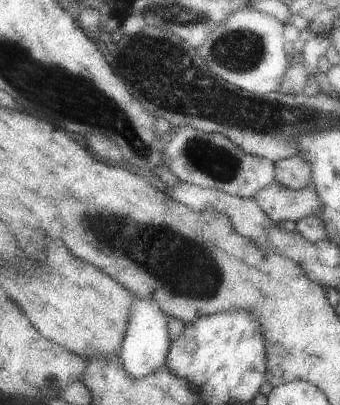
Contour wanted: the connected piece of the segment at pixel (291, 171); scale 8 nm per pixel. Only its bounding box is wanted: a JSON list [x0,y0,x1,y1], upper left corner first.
[276,156,313,189]

